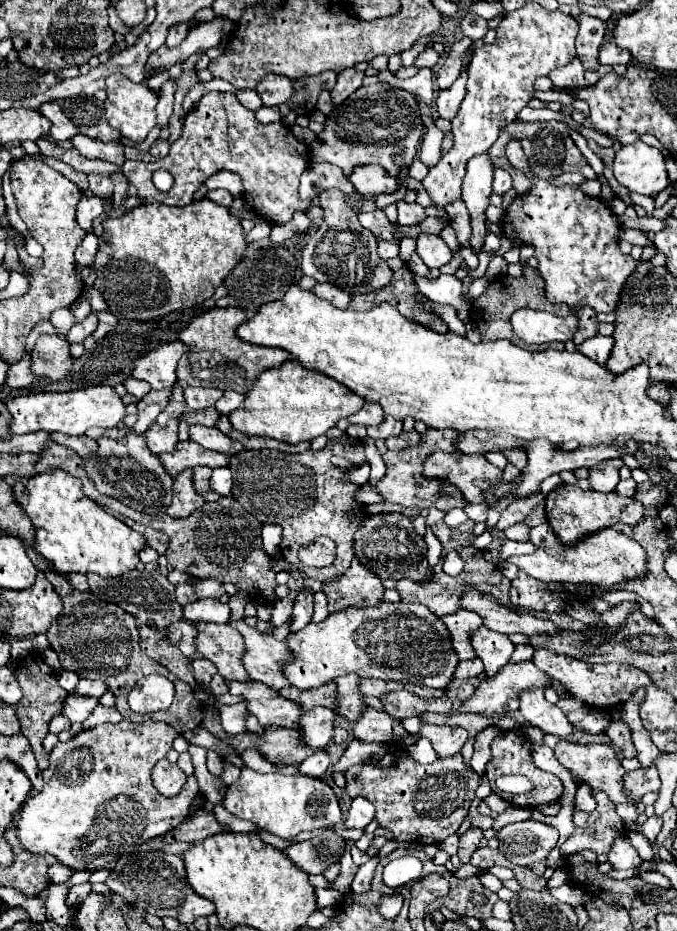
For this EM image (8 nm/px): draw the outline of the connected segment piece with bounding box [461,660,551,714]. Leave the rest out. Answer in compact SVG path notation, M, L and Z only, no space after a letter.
M525 660L525 662L509 662L507 666L503 666L493 678L481 680L479 688L475 690L473 698L469 698L467 702L463 702L461 712L485 712L485 714L505 714L505 712L513 712L519 710L519 692L521 690L533 690L533 688L549 688L551 686L551 678L549 674L541 672L533 660Z

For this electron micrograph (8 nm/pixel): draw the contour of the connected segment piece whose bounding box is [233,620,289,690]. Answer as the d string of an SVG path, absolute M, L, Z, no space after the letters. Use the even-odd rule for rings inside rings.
M243 620L233 622L233 628L237 628L245 638L243 664L247 674L257 682L273 686L275 690L289 686L285 674L281 674L281 662L289 660L289 646L285 646L285 642L275 640L267 632L257 632L257 628L247 626Z

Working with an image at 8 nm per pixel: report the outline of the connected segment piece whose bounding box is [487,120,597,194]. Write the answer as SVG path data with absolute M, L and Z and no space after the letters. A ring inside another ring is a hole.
M513 120L511 124L505 126L505 130L501 130L497 142L489 148L489 158L493 162L493 168L497 166L503 166L505 170L509 170L511 178L513 178L513 188L519 192L519 194L527 194L531 188L533 188L533 180L529 178L527 172L523 170L517 170L513 168L511 164L505 162L505 146L511 142L511 140L519 140L521 142L521 148L525 152L525 156L529 158L529 170L531 170L531 176L535 178L555 178L559 174L565 174L565 172L581 172L585 178L589 180L595 180L597 174L593 172L593 168L587 164L587 160L583 158L583 154L579 152L579 148L573 144L573 140L569 138L569 132L565 128L563 122L559 120L547 120L547 122L525 122L525 120Z

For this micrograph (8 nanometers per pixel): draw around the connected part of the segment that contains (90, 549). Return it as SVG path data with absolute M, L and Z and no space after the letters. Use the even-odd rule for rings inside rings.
M51 470L37 474L27 484L17 482L13 486L15 500L23 506L35 526L35 550L53 562L59 574L99 574L101 578L115 578L135 570L139 564L139 552L147 546L143 534L131 530L125 522L105 512L97 502L85 496L81 482L63 470Z

